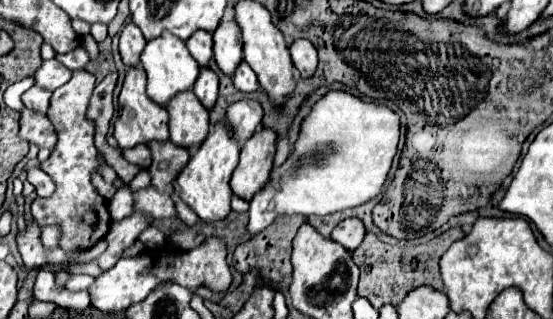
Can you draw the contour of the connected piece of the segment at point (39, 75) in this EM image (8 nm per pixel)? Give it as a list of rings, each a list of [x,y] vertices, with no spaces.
[[[42,60],[40,68],[34,72],[34,86],[38,88],[46,88],[46,90],[56,90],[58,86],[66,84],[70,80],[72,70],[68,70],[66,66],[62,66],[58,60]]]

